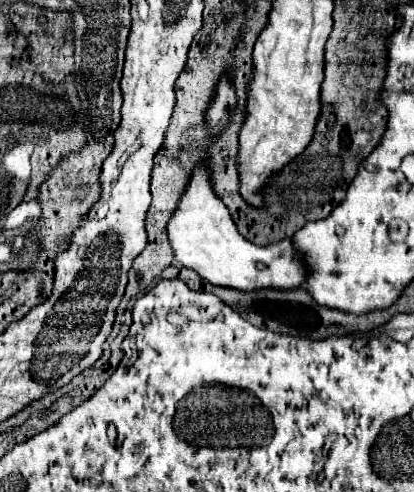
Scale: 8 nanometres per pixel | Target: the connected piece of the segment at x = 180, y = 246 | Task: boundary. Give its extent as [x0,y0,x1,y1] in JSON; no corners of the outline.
[167,161,307,291]

